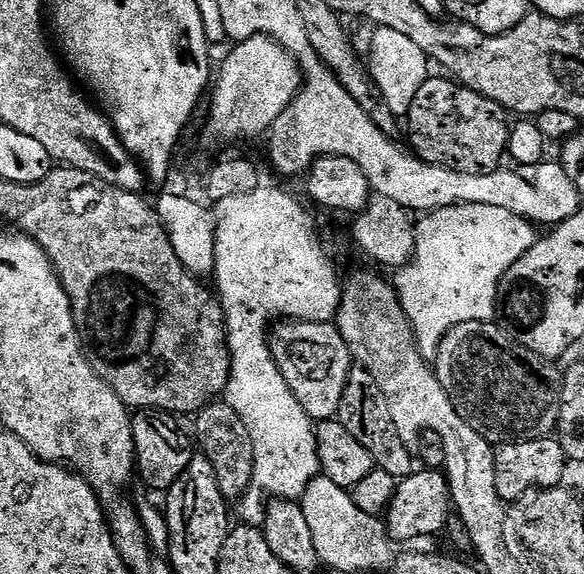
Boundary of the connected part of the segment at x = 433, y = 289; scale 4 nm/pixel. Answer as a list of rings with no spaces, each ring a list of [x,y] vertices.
[[[460,204],[459,206],[439,205],[438,210],[434,210],[427,216],[423,222],[417,223],[414,235],[416,236],[416,248],[414,256],[410,259],[410,263],[401,267],[397,271],[398,274],[392,278],[394,291],[398,293],[400,304],[404,308],[404,312],[408,316],[408,320],[414,329],[414,335],[418,341],[418,347],[423,358],[430,360],[437,354],[440,344],[444,340],[444,336],[452,328],[456,328],[460,324],[468,324],[469,322],[492,322],[499,317],[498,312],[498,285],[504,276],[504,272],[508,272],[508,268],[512,268],[512,264],[516,264],[516,260],[520,260],[520,256],[524,256],[524,252],[528,252],[528,248],[532,248],[532,244],[536,241],[535,223],[528,221],[526,218],[516,216],[516,212],[507,212],[504,208],[492,208],[492,204]]]

